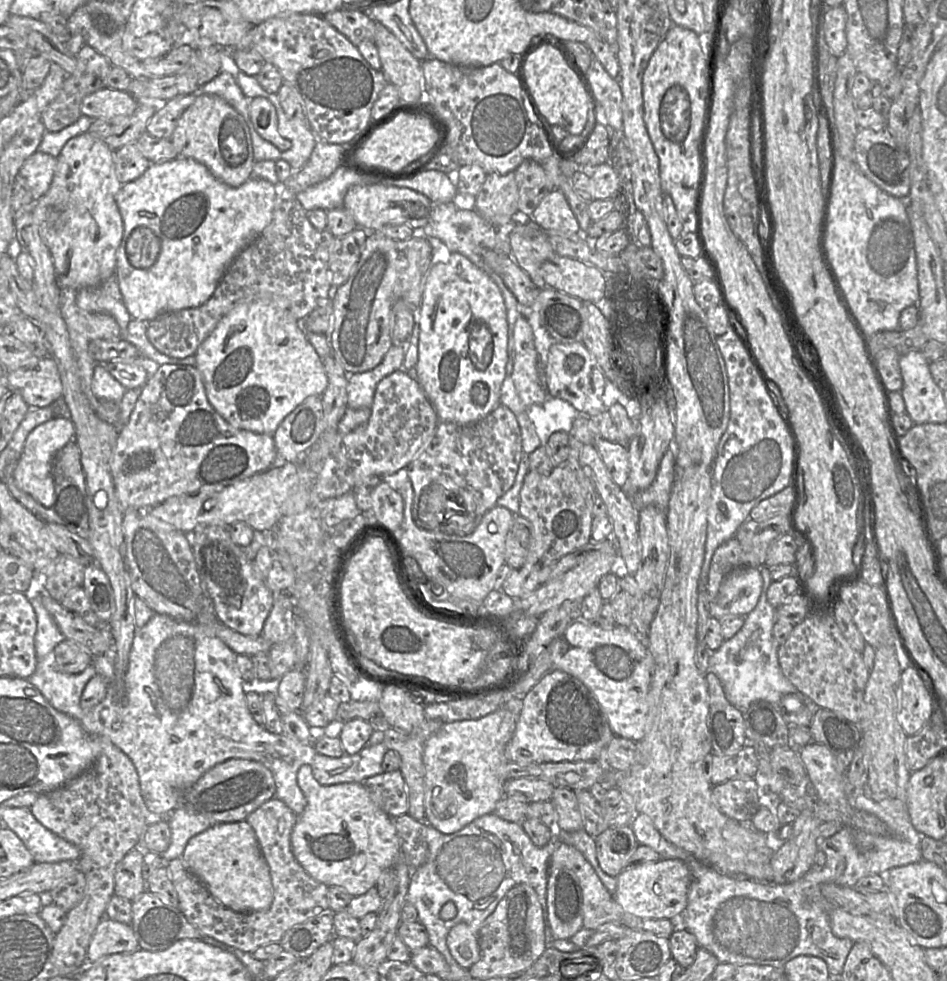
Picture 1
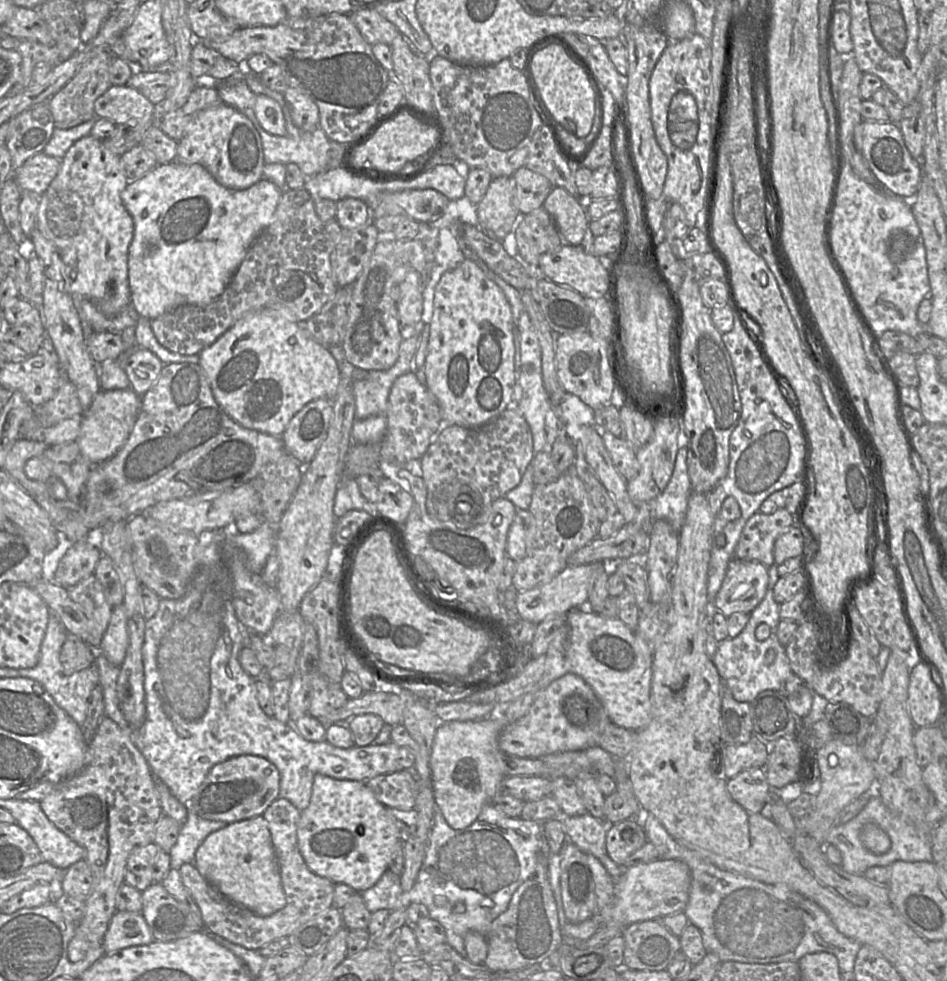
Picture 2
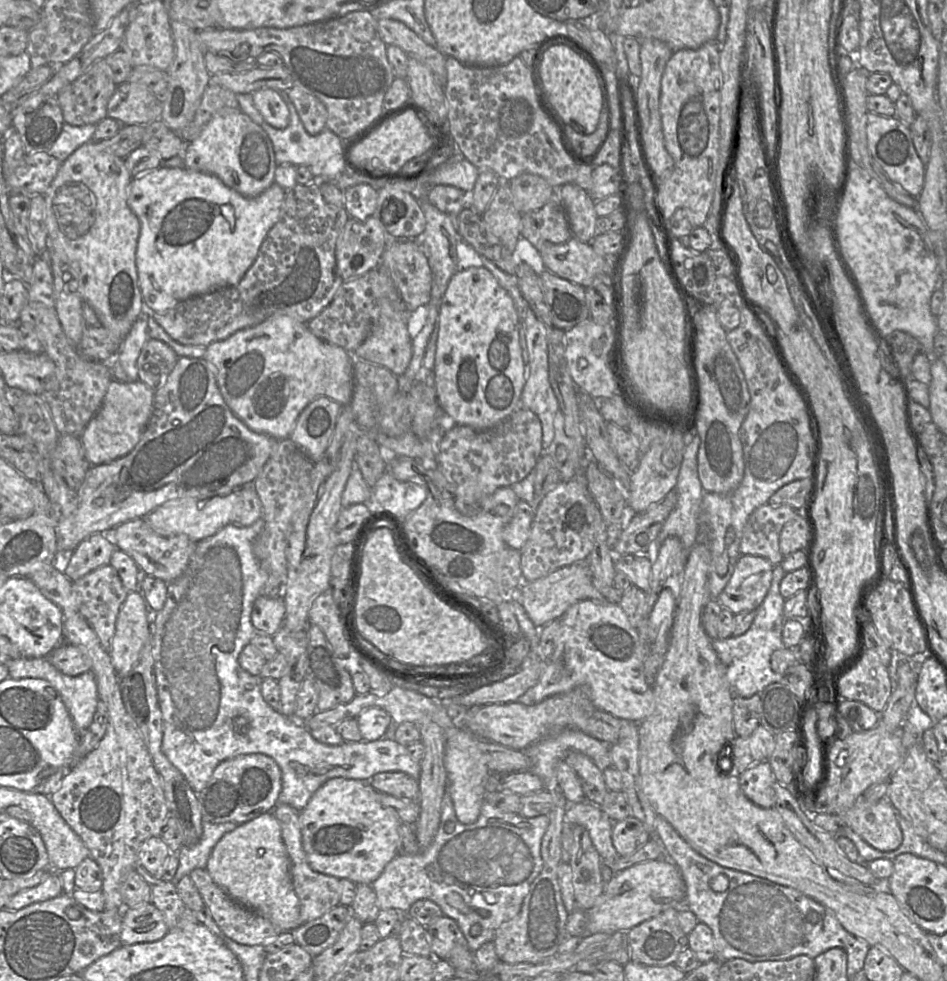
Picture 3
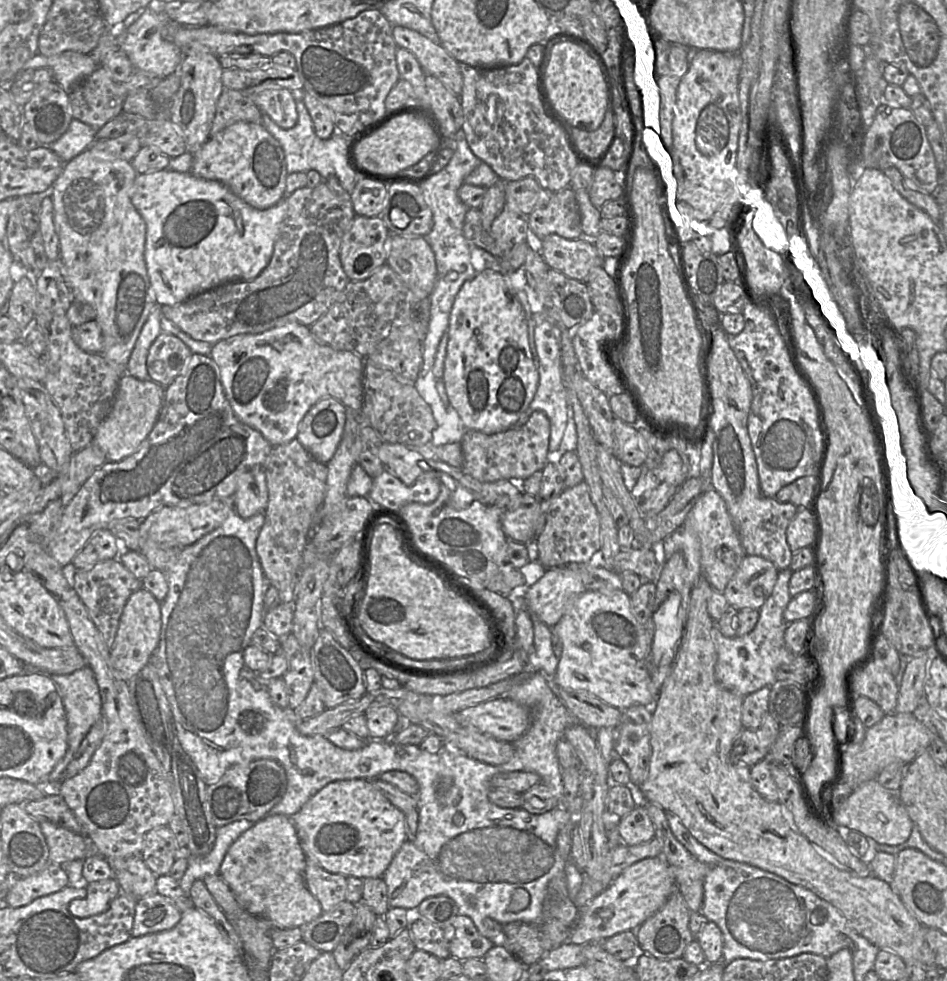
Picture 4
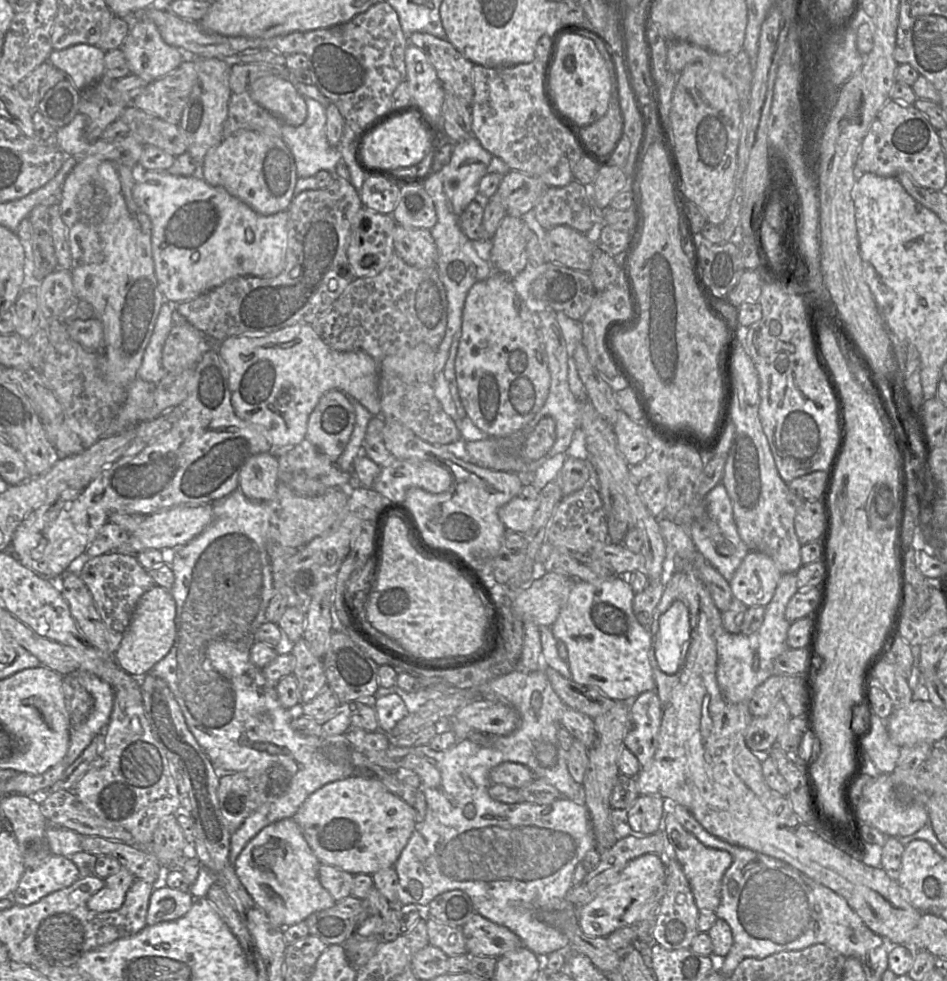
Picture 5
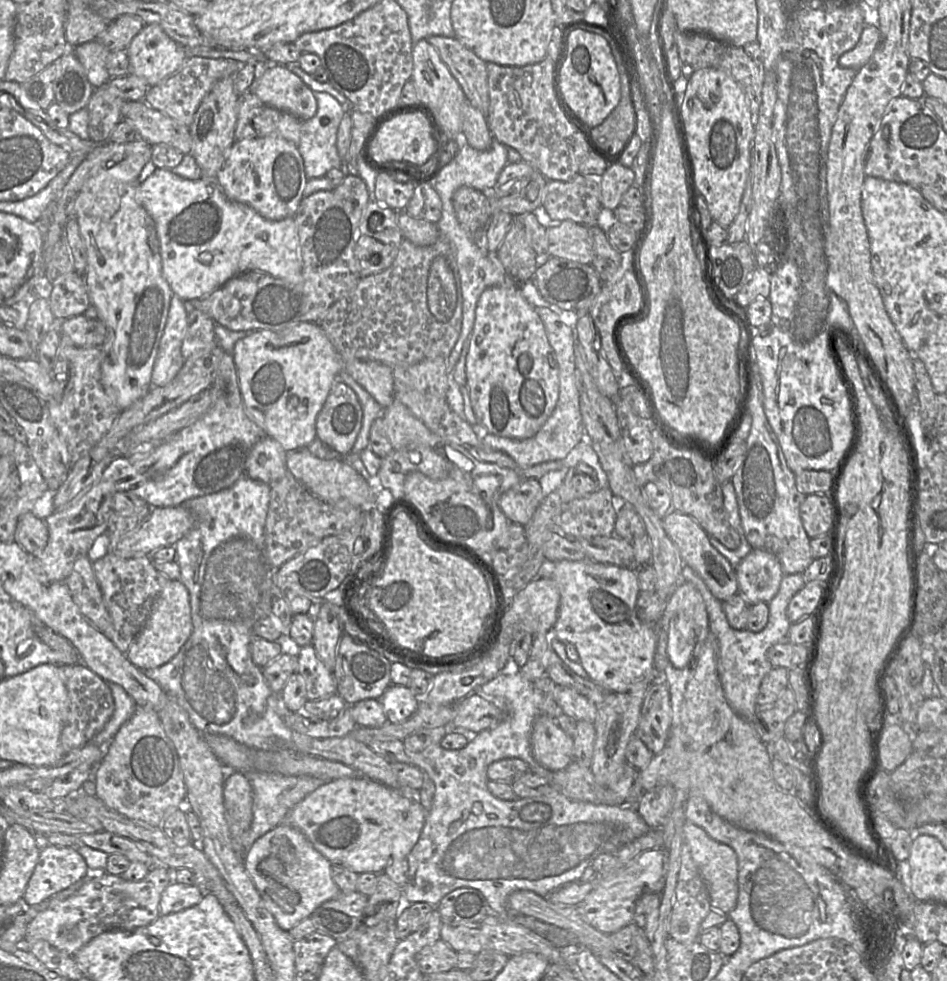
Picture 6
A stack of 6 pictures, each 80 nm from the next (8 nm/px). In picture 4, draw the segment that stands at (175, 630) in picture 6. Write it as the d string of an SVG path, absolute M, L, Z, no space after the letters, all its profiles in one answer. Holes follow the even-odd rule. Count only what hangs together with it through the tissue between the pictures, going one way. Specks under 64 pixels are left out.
M144 588L138 589L129 597L119 622L114 644L110 649L112 663L119 675L129 680L151 659L160 639L161 602Z

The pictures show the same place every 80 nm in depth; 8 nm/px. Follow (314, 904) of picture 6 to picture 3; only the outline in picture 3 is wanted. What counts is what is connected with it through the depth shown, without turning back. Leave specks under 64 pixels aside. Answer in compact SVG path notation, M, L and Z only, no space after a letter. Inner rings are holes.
M267 812L226 833L212 849L205 870L240 905L263 916L282 931L292 931L300 926L300 902L293 888L290 868L280 823L272 812Z

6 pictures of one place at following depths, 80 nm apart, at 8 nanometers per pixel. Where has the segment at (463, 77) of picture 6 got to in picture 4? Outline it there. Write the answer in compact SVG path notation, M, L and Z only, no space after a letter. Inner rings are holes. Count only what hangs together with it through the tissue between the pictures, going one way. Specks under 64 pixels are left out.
M393 26L393 38L398 47L412 52L425 74L441 80L456 95L463 88L460 63L445 48L436 44L421 33L403 26Z

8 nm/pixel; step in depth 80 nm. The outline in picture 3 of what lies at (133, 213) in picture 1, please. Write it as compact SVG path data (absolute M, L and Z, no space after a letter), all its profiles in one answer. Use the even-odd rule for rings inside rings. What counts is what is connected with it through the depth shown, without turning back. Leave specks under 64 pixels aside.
M163 164L156 169L146 171L142 175L134 177L128 187L127 204L140 222L140 233L137 241L135 264L145 312L163 312L193 296L207 294L221 288L238 284L254 263L261 244L268 232L279 220L284 197L284 189L276 183L273 183L256 197L246 197L226 186L219 178L212 174L190 170L185 167L166 167Z

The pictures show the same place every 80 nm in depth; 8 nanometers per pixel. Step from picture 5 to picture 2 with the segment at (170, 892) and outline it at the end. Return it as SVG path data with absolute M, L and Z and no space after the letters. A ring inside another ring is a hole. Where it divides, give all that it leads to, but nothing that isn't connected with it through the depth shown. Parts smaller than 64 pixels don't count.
M117 911L103 938L105 954L152 943L153 936L141 912Z

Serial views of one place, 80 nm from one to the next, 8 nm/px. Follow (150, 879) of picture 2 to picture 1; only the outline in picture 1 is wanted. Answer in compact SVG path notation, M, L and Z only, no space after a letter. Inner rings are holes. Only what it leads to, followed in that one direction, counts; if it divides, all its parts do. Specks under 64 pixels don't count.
M135 848L118 863L114 876L114 895L133 902L146 891L146 881L142 876L145 852L144 849Z

